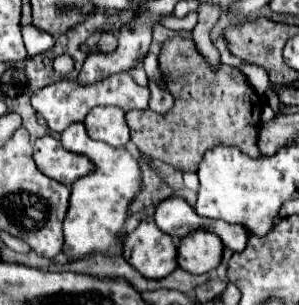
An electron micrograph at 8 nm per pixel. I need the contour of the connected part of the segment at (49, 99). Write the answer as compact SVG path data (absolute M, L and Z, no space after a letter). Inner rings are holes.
M119 72L119 74L111 74L99 82L93 82L93 84L79 84L77 78L63 76L61 80L49 84L47 88L41 88L41 92L37 92L35 98L31 98L31 104L47 120L51 130L63 132L69 124L83 122L87 112L95 106L119 106L127 112L127 110L149 108L149 100L151 100L151 92L147 86L139 86L131 78L129 72ZM115 102L123 102L123 104L115 104Z

